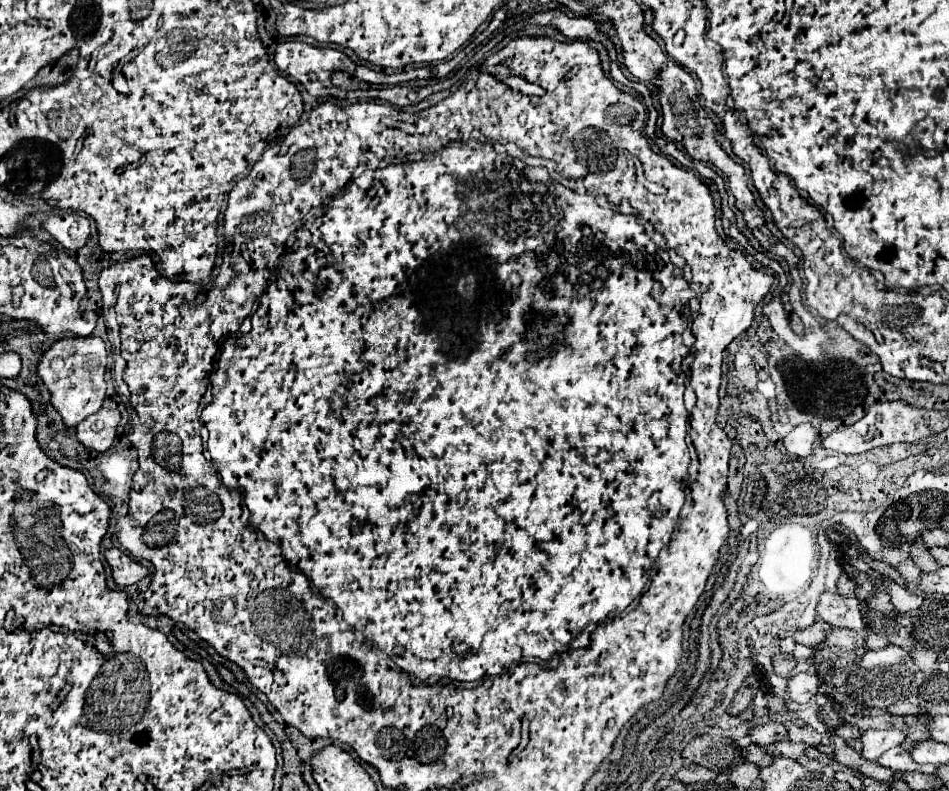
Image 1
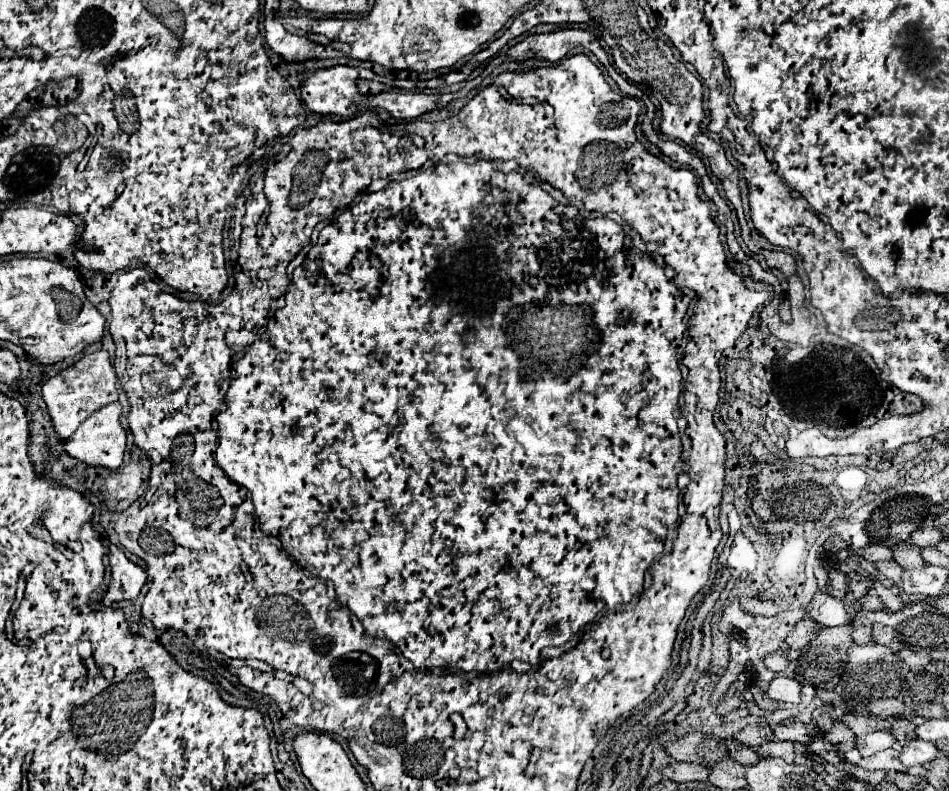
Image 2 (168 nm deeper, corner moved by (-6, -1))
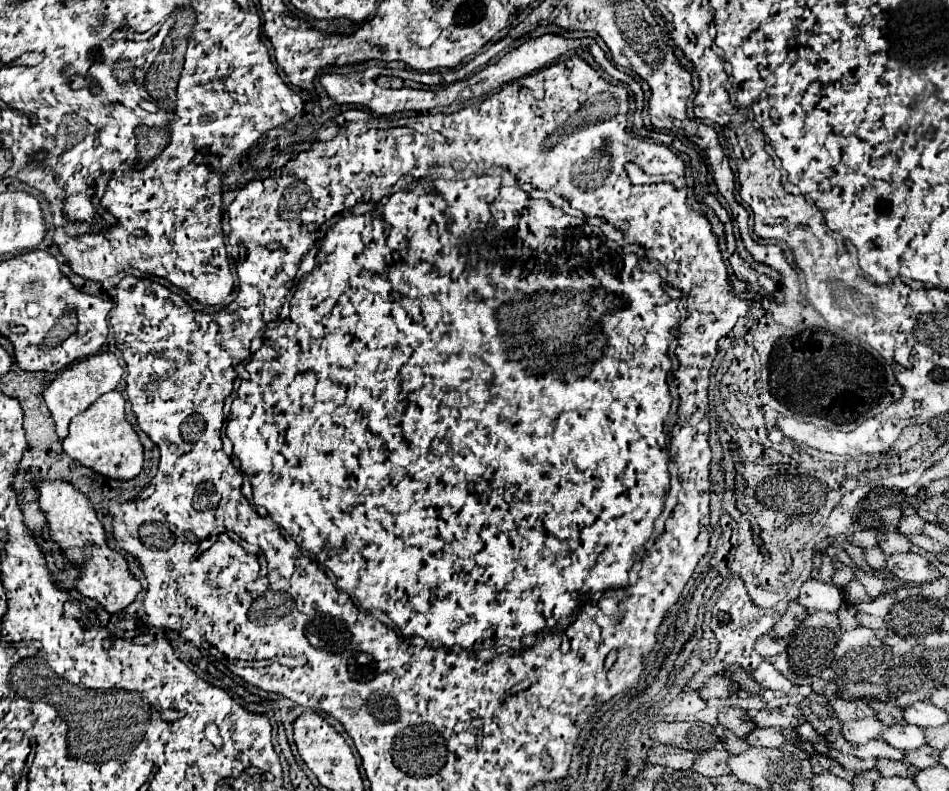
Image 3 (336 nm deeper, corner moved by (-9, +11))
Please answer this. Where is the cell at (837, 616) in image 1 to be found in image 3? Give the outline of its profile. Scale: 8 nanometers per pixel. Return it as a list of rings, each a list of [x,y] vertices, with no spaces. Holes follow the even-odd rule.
[[[807,580],[799,592],[799,604],[807,610],[823,610],[823,612],[837,612],[843,602],[841,590],[833,582],[819,582]]]

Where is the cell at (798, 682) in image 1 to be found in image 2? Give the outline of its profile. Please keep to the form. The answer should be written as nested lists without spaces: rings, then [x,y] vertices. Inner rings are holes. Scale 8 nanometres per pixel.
[[[776,676],[770,680],[766,688],[766,696],[778,702],[788,702],[788,704],[798,704],[800,702],[800,688],[802,684],[794,678],[786,676]]]

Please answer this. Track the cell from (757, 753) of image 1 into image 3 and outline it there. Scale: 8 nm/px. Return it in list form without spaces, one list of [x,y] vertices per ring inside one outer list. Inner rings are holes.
[[[725,730],[725,734],[723,734],[723,748],[725,748],[729,754],[739,754],[739,752],[745,752],[745,750],[749,748],[749,744],[747,744],[743,738],[735,736],[733,732]]]

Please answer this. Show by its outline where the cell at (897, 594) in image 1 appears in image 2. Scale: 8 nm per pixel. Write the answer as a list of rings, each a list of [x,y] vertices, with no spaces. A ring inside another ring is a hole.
[[[880,588],[880,592],[878,592],[878,596],[880,596],[880,600],[884,600],[886,604],[888,604],[888,608],[890,610],[900,610],[904,604],[902,604],[902,600],[892,592],[892,590],[886,590],[886,588]]]

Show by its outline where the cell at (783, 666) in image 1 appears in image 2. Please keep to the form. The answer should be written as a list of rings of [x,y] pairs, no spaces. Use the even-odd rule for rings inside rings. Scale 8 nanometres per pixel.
[[[776,650],[776,652],[772,652],[772,654],[768,654],[766,658],[764,658],[764,666],[768,668],[768,670],[772,670],[772,672],[782,672],[782,670],[786,670],[788,668],[788,658],[786,658],[786,652],[782,652],[782,650]]]

